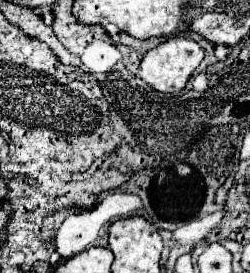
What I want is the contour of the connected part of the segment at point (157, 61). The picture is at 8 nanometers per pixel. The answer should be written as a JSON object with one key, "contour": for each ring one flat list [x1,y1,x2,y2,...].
{"contour":[[169,37,147,51,139,63,139,77,161,93,179,93,203,61,203,49,189,37]]}

